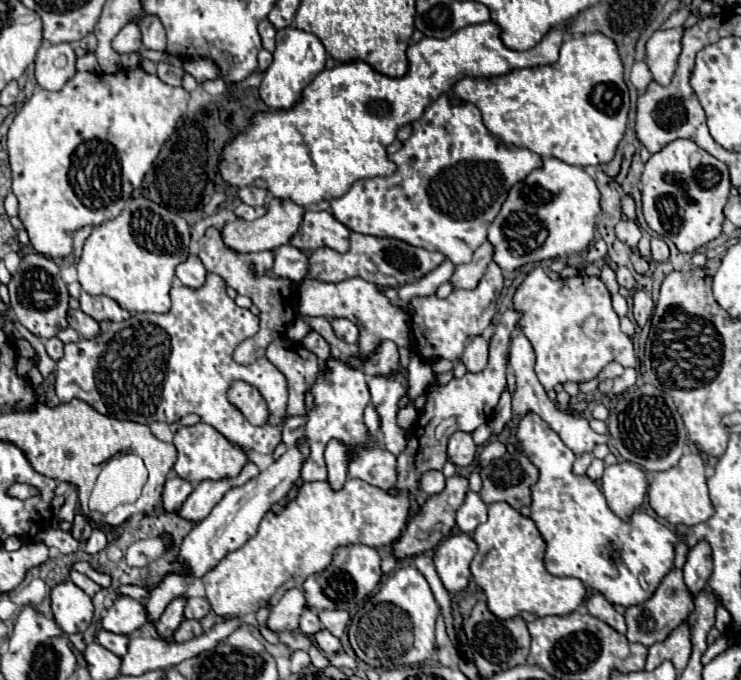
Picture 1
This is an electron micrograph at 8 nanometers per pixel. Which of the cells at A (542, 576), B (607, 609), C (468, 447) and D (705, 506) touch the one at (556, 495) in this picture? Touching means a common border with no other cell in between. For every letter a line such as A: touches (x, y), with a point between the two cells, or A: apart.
A: touches (544, 557)
B: touches (603, 596)
C: apart
D: touches (666, 523)

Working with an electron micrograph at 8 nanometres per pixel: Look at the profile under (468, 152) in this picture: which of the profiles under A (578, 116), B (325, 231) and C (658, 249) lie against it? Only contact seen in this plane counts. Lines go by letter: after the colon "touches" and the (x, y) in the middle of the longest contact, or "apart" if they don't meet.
A: touches (490, 131)
B: touches (340, 221)
C: apart

